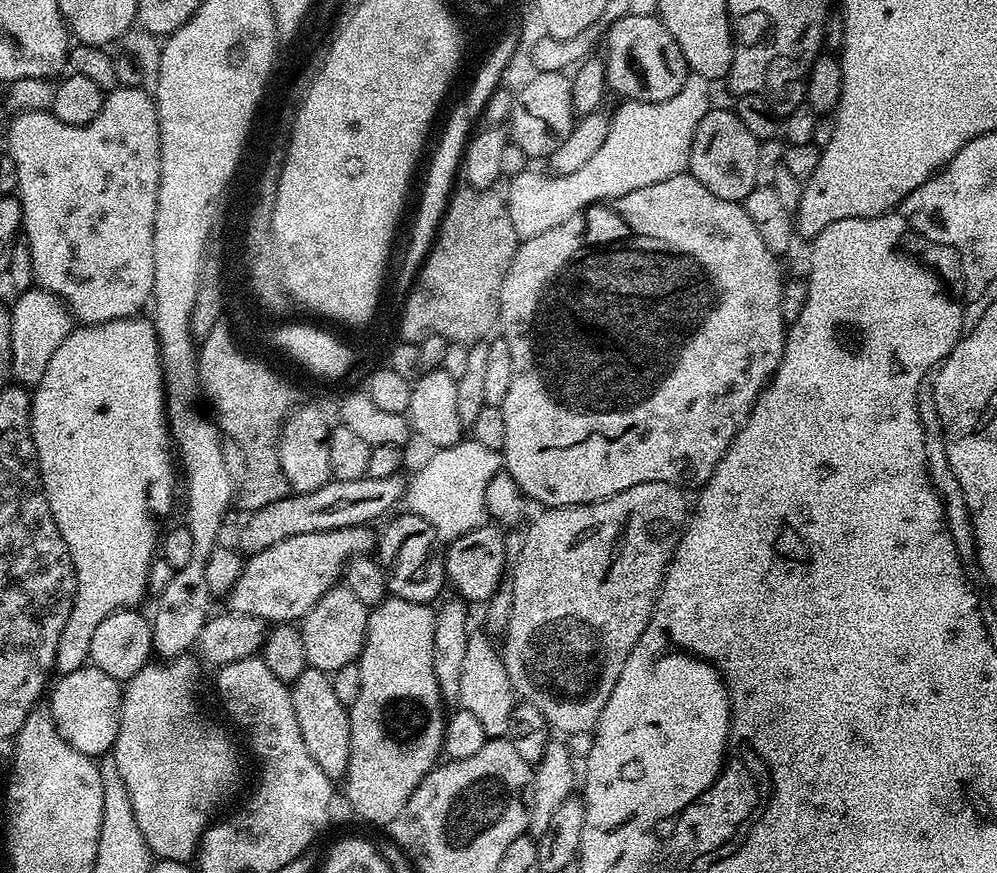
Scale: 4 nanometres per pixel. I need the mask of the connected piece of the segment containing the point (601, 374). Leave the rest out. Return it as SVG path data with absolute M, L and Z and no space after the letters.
M681 174L671 176L662 182L654 182L650 186L644 186L634 190L630 194L620 196L617 200L608 202L597 202L588 205L583 212L575 212L566 222L554 226L537 236L529 236L517 247L516 256L512 260L511 266L508 267L508 273L504 276L502 290L500 291L500 319L499 327L504 327L502 338L510 346L510 354L514 361L514 382L510 382L510 391L507 392L504 403L500 405L500 410L505 416L505 444L502 449L504 457L504 468L507 475L511 476L512 481L516 484L521 493L524 492L532 500L544 504L545 509L565 508L571 504L592 504L595 500L607 500L609 496L618 494L622 490L630 490L630 486L638 486L642 482L666 482L677 486L684 484L696 484L702 486L707 480L712 479L716 473L718 462L724 456L724 452L732 445L732 440L744 427L752 408L756 405L756 399L762 395L768 382L778 370L782 362L784 353L784 338L786 335L786 321L784 310L782 308L782 298L784 297L785 277L780 277L780 268L776 265L777 257L762 242L758 230L754 227L754 222L750 222L750 214L746 214L743 203L718 198L718 194L710 194L698 178L690 174Z

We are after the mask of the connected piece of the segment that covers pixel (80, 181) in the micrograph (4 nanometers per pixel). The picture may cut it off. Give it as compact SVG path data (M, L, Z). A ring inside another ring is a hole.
M78 126L64 127L64 144L13 144L7 142L7 151L16 163L16 183L20 206L24 210L22 236L30 250L30 258L34 262L32 275L35 283L45 290L55 290L63 299L69 300L74 307L74 316L84 324L101 324L106 320L118 321L132 318L144 303L149 303L152 296L152 275L154 274L154 250L148 241L148 232L144 234L146 226L146 164L160 164L160 144L76 144L76 129ZM120 182L138 182L132 190L120 186Z

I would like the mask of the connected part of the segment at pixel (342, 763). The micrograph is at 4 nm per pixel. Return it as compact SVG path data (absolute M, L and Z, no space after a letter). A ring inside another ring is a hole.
M305 668L302 674L290 685L294 718L298 718L298 730L302 732L302 742L310 752L310 758L318 764L318 770L333 782L347 777L350 762L350 722L349 709L338 702L329 673L317 668Z

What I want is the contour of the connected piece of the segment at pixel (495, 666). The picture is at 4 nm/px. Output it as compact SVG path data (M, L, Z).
M473 631L468 638L466 646L466 659L462 661L460 671L460 695L458 697L459 707L470 710L470 714L478 717L482 722L482 730L490 738L501 737L504 732L509 731L509 721L514 716L514 693L512 683L506 674L504 658L499 647L492 645L492 640L484 632Z

